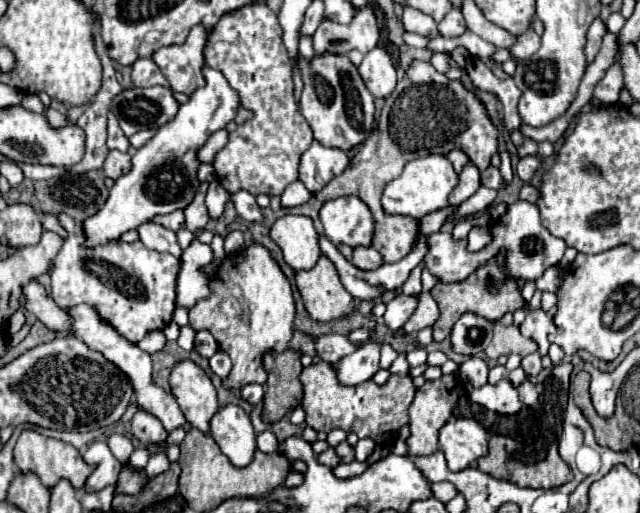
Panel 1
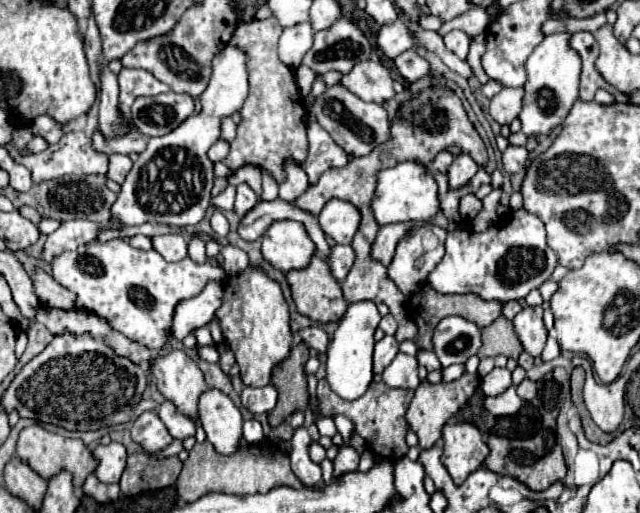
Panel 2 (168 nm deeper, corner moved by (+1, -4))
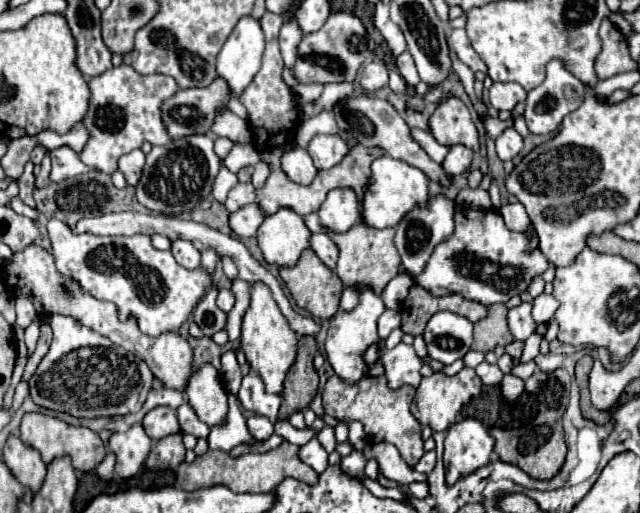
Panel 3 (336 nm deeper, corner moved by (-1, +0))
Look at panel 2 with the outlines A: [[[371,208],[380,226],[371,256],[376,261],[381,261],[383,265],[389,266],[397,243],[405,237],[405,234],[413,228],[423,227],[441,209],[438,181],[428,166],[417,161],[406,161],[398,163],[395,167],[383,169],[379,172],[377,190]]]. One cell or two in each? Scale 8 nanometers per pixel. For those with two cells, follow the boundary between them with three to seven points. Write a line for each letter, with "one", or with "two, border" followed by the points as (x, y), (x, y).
A: two, border (425, 222), (423, 220), (409, 220), (382, 224), (380, 226)

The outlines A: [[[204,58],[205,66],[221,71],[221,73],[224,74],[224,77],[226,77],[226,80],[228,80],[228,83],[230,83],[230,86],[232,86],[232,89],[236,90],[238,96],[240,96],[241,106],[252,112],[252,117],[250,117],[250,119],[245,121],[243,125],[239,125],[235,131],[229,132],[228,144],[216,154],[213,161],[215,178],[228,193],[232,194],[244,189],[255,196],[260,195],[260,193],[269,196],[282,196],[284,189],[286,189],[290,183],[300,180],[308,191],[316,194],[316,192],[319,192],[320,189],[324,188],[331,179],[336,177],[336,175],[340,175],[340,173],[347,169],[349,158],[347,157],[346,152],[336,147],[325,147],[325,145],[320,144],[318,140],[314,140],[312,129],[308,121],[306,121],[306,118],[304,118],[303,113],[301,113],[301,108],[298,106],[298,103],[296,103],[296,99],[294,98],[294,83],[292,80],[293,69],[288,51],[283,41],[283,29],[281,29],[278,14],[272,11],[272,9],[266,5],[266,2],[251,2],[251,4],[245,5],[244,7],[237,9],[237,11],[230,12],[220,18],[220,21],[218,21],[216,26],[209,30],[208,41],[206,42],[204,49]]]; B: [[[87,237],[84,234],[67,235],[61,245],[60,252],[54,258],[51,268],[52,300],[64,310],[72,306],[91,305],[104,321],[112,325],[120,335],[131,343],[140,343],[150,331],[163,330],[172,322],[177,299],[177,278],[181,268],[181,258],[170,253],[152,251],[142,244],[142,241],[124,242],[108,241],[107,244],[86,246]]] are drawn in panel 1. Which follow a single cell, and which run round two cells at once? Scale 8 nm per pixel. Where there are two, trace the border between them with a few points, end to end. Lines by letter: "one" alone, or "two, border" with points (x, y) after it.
A: two, border (313, 139), (299, 159), (299, 179)
B: one

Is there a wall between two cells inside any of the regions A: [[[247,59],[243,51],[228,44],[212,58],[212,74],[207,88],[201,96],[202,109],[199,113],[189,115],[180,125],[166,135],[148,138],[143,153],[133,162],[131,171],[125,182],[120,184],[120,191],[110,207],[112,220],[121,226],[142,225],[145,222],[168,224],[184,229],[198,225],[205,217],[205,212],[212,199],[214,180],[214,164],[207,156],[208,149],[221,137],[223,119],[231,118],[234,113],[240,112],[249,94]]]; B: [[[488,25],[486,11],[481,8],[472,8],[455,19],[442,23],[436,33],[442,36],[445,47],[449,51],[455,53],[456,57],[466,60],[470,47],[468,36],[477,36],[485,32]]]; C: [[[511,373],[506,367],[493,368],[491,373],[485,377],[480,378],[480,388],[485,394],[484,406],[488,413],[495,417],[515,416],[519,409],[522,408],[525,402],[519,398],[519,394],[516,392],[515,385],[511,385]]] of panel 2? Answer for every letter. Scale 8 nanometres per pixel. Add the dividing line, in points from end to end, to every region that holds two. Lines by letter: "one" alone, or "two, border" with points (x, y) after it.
A: one
B: two, border (468, 35), (461, 28), (453, 28), (442, 36)
C: two, border (511, 385), (503, 392), (494, 396), (485, 396)

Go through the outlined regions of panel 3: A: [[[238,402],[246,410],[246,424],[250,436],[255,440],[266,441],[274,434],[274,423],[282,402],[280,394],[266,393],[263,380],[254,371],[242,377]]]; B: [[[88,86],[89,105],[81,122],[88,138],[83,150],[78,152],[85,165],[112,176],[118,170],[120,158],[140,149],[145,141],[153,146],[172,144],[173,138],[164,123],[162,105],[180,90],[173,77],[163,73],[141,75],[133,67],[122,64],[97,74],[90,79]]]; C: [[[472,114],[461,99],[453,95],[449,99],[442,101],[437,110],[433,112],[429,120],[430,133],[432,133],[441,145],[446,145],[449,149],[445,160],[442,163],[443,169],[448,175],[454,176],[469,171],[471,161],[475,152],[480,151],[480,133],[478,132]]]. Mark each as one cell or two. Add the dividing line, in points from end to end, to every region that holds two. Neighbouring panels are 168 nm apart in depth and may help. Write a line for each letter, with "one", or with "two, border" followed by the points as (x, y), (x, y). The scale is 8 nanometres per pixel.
A: two, border (247, 414), (249, 412), (263, 414), (273, 424)
B: one
C: two, border (448, 148), (452, 144), (458, 143), (468, 146), (474, 152)

